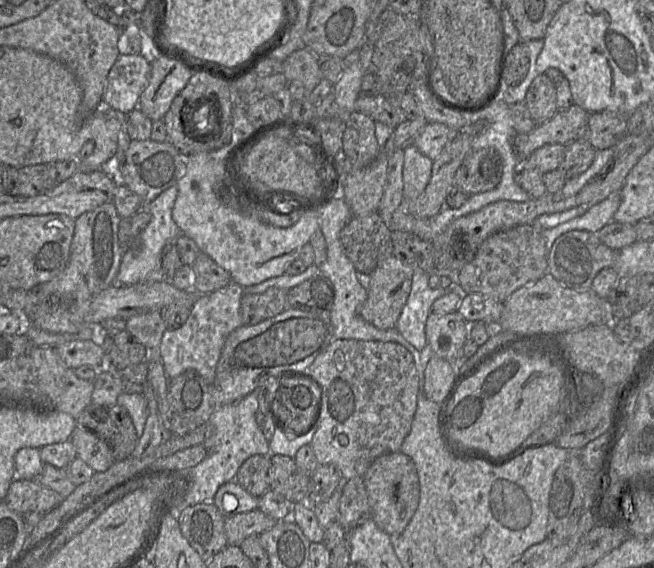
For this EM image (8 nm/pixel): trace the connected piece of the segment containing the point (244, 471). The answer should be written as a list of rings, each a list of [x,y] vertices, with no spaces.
[[[253,455],[241,465],[235,481],[251,495],[260,498],[270,487],[269,467],[269,455]]]

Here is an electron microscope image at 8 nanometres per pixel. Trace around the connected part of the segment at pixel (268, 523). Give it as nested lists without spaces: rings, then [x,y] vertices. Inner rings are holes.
[[[256,509],[246,513],[236,514],[225,519],[224,530],[228,545],[240,545],[241,542],[251,535],[272,529],[278,521],[261,510]]]

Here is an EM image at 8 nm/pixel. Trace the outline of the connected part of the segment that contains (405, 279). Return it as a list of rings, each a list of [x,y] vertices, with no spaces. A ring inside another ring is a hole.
[[[394,255],[387,257],[370,275],[370,285],[366,302],[360,316],[381,330],[396,328],[396,323],[411,291],[414,265],[403,263]]]

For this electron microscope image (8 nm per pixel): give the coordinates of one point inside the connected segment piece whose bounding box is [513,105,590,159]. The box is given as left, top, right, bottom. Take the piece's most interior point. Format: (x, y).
(566, 126)

